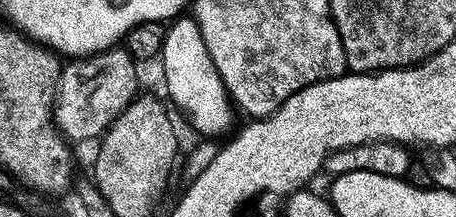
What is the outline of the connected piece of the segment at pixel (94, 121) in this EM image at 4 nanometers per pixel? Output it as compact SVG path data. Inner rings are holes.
M108 49L100 51L97 55L75 57L64 62L57 80L55 110L53 112L59 134L75 145L85 142L86 139L98 140L103 132L111 126L111 122L135 100L136 95L140 94L139 71L135 67L138 67L136 60L132 59L125 49Z

